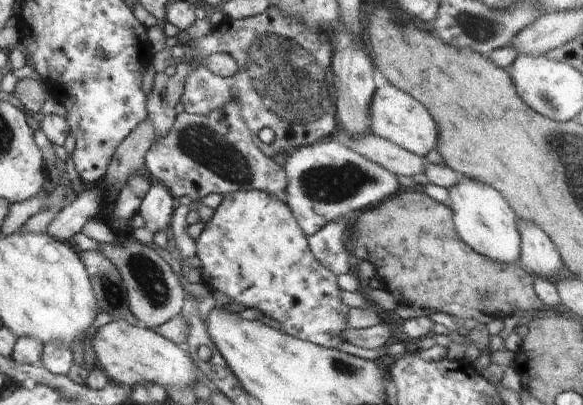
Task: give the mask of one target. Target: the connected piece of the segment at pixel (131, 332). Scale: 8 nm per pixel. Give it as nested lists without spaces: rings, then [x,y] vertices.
[[[111,319],[109,323],[94,330],[91,347],[96,356],[97,366],[104,370],[111,381],[127,389],[132,389],[141,383],[155,383],[164,388],[183,389],[192,387],[199,379],[198,367],[193,363],[187,350],[147,326],[137,326],[137,323]]]

